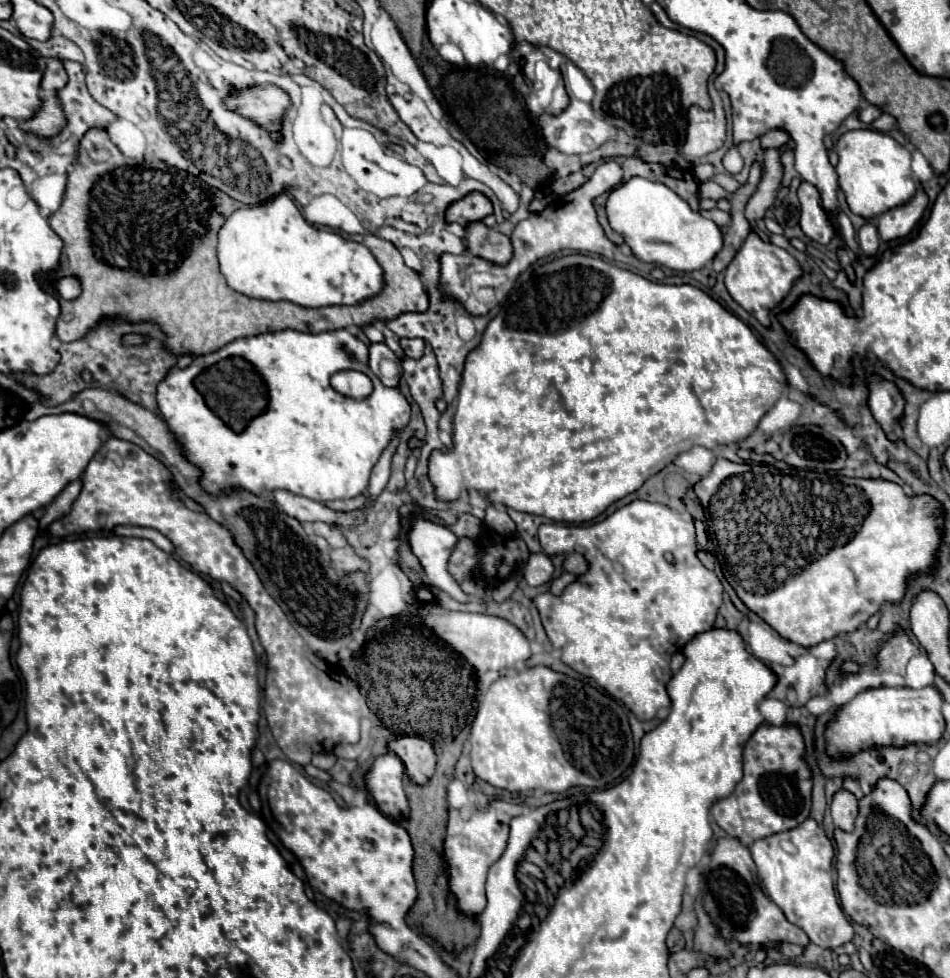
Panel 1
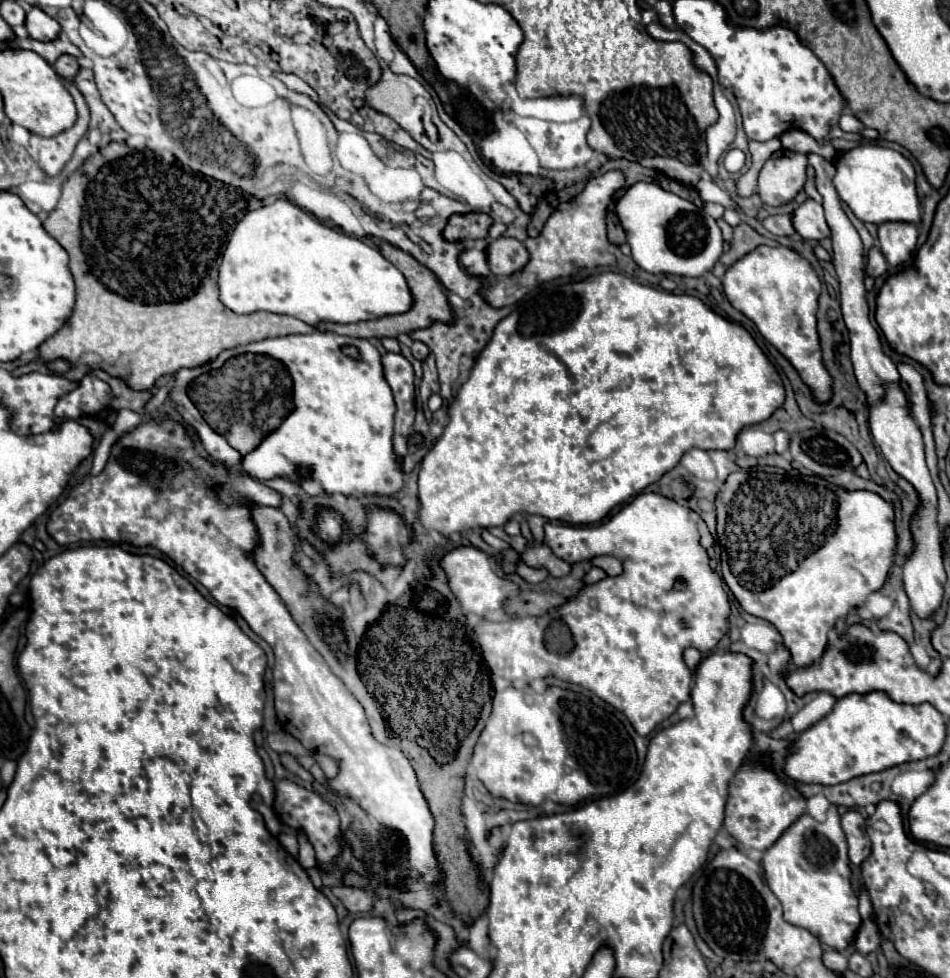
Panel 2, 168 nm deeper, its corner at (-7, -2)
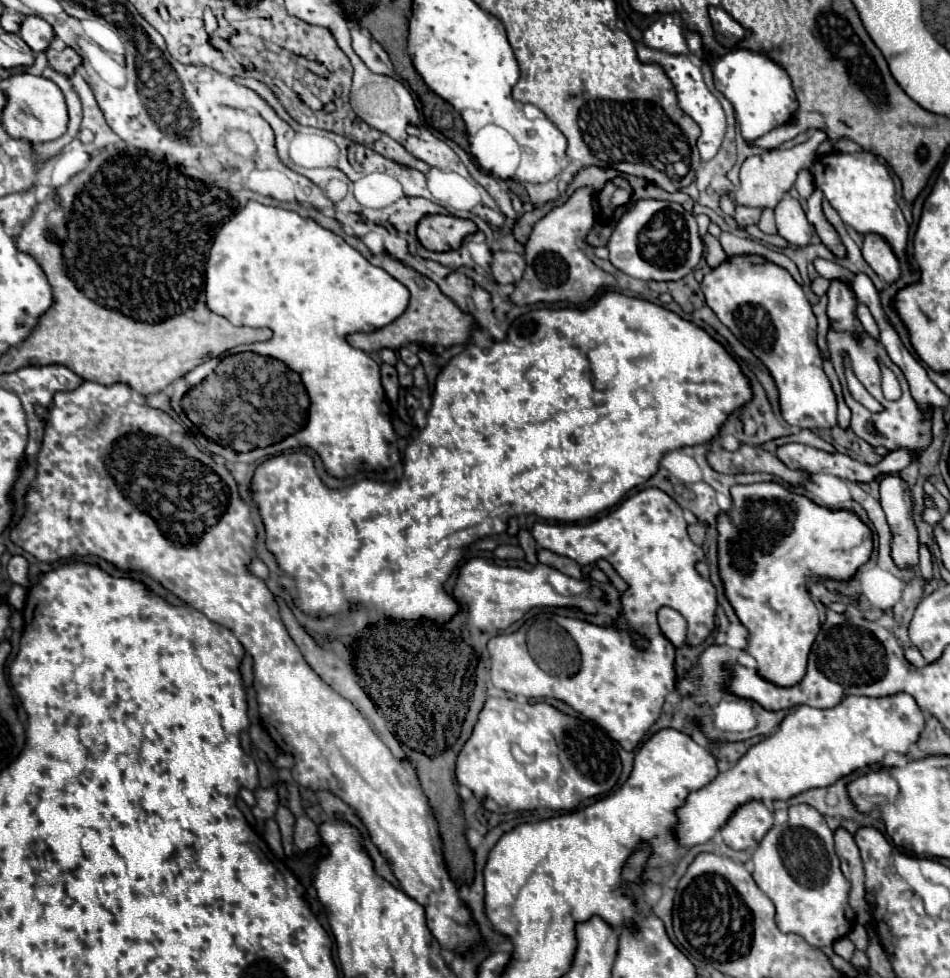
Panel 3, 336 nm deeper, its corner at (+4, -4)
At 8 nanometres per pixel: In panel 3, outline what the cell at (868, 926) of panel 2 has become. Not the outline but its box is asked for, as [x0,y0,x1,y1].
[833,937,855,959]

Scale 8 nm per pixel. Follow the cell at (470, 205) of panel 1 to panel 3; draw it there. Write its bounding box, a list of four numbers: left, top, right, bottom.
[417,215,477,251]

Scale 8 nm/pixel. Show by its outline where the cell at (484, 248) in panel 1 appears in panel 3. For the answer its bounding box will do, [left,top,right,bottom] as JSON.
[491,251,525,285]

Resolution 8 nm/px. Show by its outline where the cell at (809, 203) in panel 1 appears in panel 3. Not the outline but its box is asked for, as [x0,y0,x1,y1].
[775,195,811,247]

